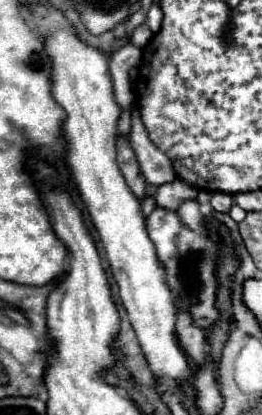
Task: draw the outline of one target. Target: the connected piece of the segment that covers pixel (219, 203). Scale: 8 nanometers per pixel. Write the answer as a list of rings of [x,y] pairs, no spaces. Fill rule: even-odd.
[[[214,192],[210,204],[212,204],[212,208],[216,212],[228,212],[230,206],[232,206],[232,196],[230,194],[222,194],[222,192]]]

